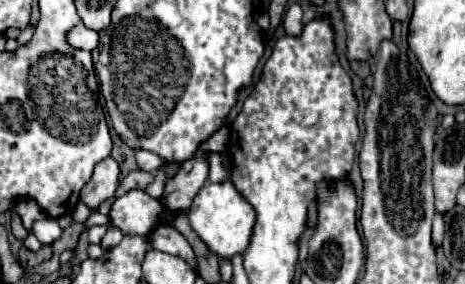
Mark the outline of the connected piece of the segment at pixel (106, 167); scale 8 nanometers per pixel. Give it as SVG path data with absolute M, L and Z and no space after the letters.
M113 157L95 165L91 181L81 189L81 203L85 203L91 211L97 211L105 199L115 195L119 183L119 165Z

